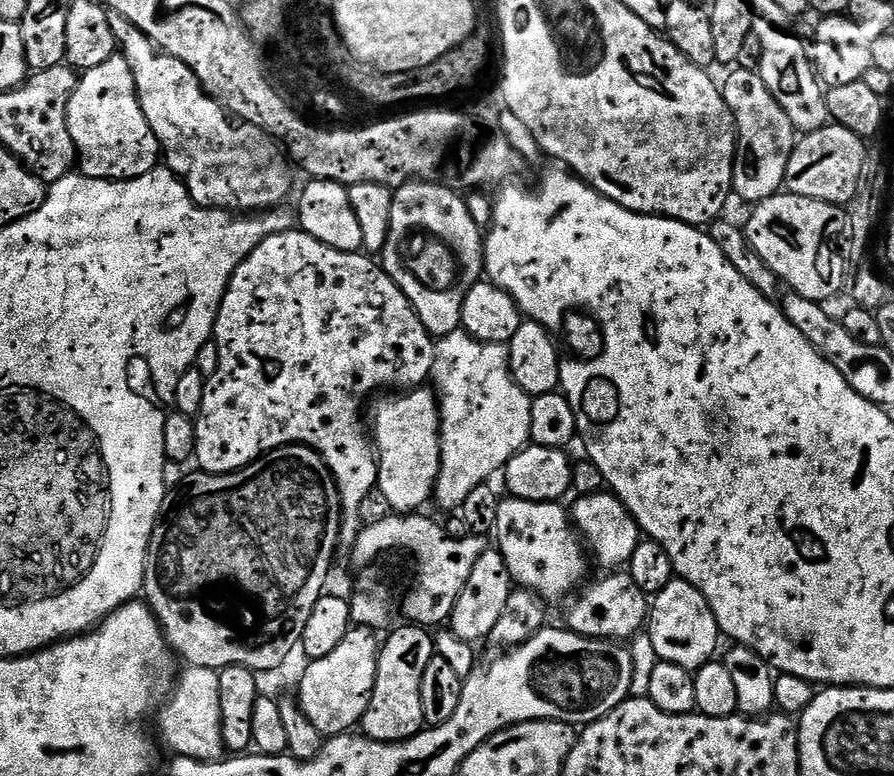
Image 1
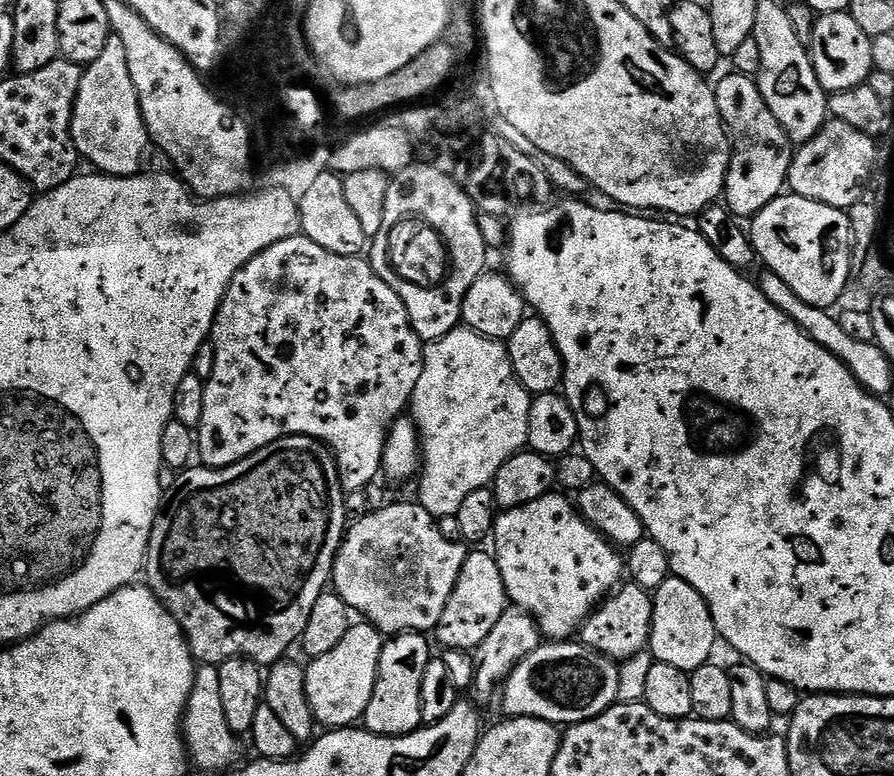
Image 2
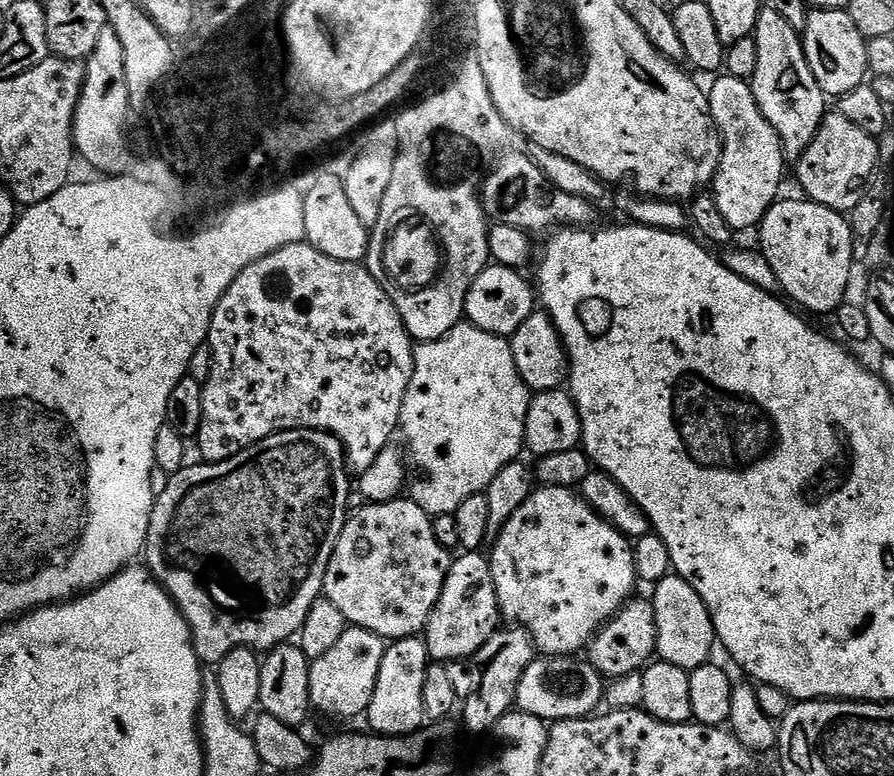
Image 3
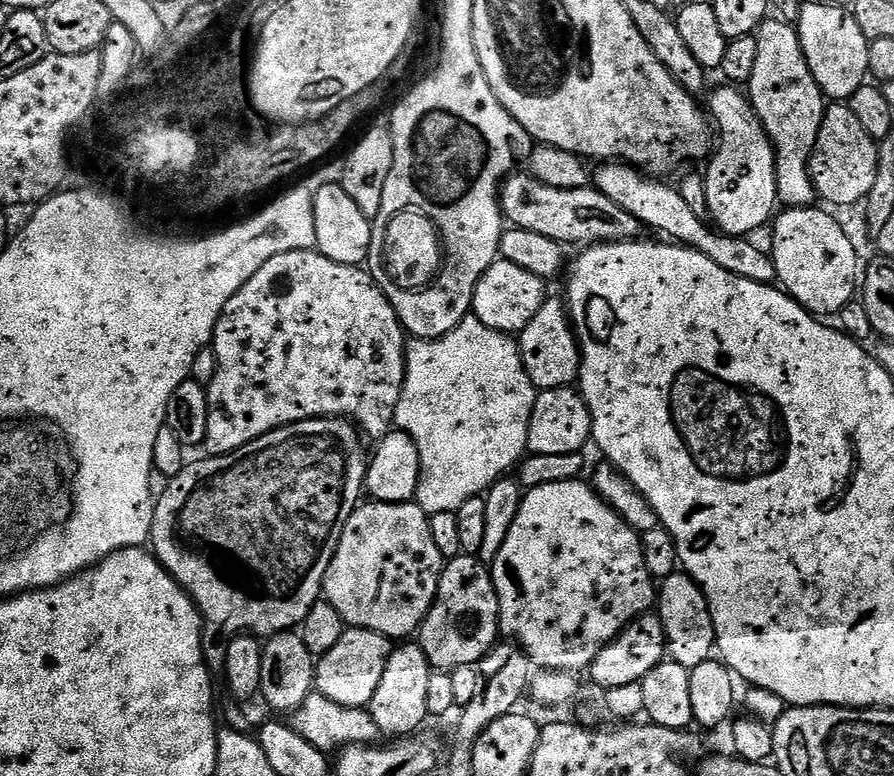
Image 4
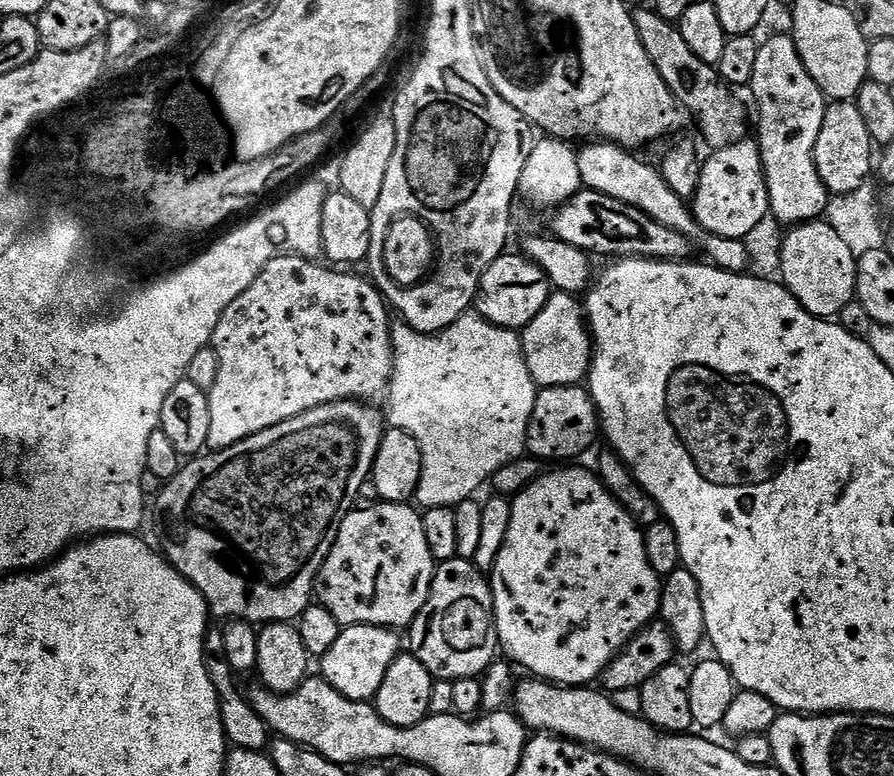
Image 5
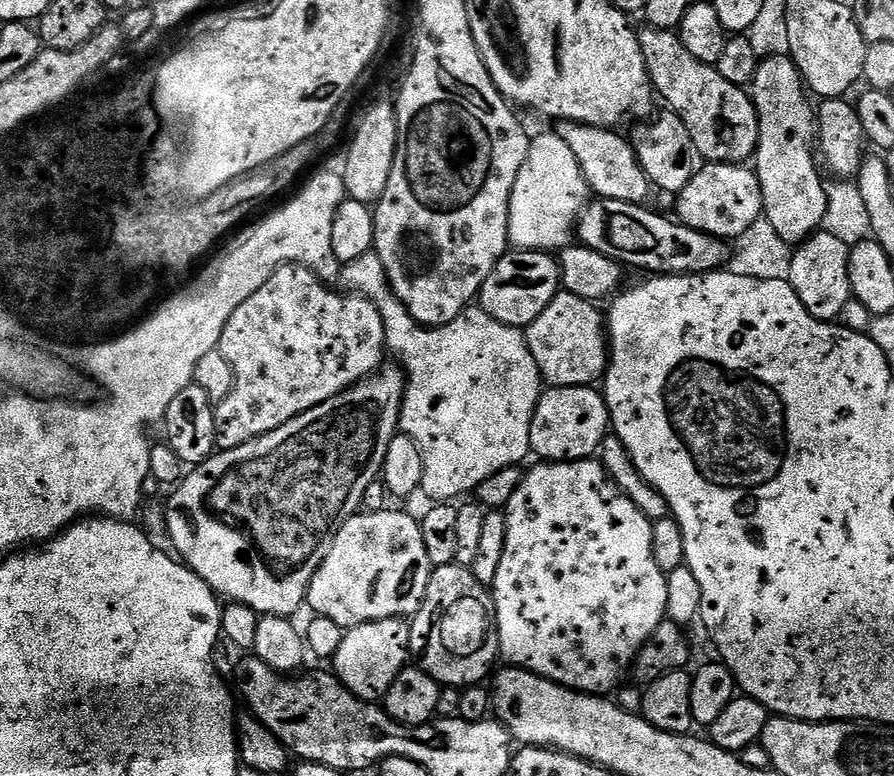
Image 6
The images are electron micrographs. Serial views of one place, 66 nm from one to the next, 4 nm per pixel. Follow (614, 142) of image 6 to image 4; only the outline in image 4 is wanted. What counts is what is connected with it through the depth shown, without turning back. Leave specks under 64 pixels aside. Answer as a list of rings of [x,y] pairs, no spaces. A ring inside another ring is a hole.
[[[604,162],[597,168],[600,169],[594,172],[595,189],[636,218],[645,229],[653,228],[656,232],[665,232],[669,241],[706,254],[710,262],[722,266],[722,270],[730,270],[730,274],[738,274],[738,278],[750,278],[759,284],[772,284],[776,280],[776,267],[771,255],[757,251],[745,237],[726,236],[710,226],[708,220],[698,218],[698,214],[690,210],[686,198],[682,198],[679,187],[672,185],[671,188],[670,185],[664,184],[668,182],[663,179],[641,174],[631,164]]]

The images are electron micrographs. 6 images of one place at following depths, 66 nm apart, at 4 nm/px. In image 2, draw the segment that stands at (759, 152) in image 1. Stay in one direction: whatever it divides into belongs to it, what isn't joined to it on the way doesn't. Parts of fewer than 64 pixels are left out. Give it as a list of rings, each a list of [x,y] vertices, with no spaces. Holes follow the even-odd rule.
[[[731,75],[714,84],[718,110],[732,142],[732,161],[726,174],[723,199],[733,214],[751,218],[785,191],[794,145],[786,130],[782,130],[778,118],[770,114],[770,106],[766,106],[766,98],[762,98],[759,83],[751,76]]]

